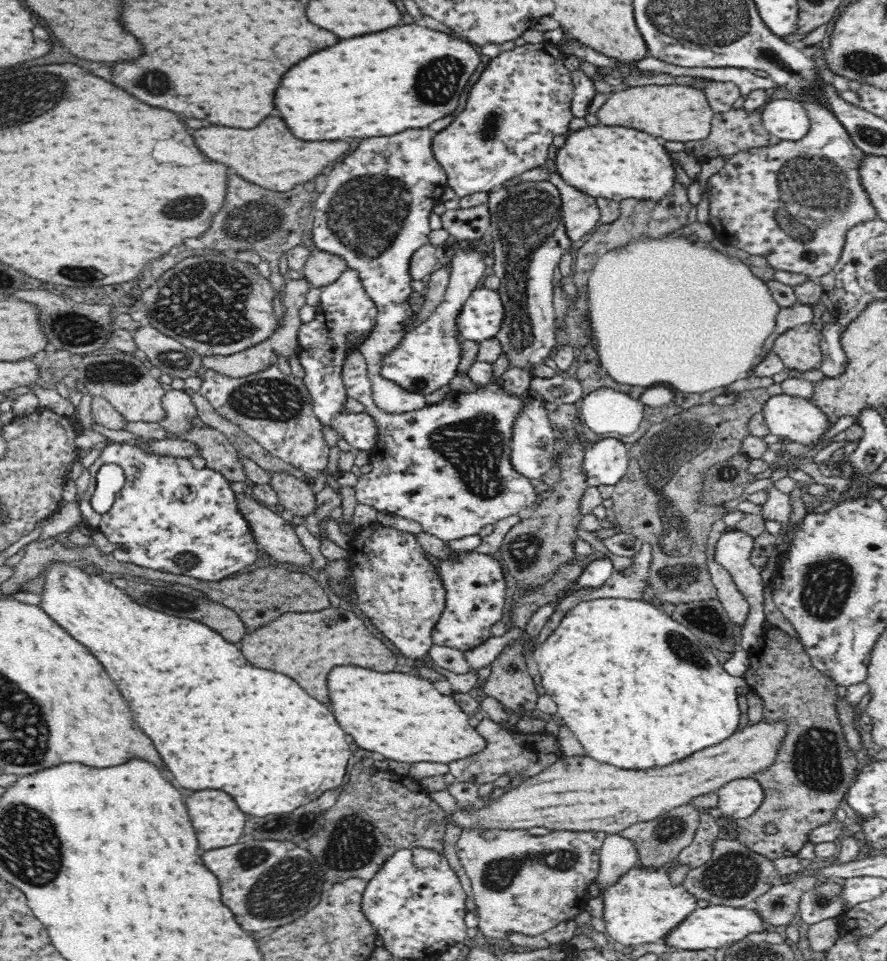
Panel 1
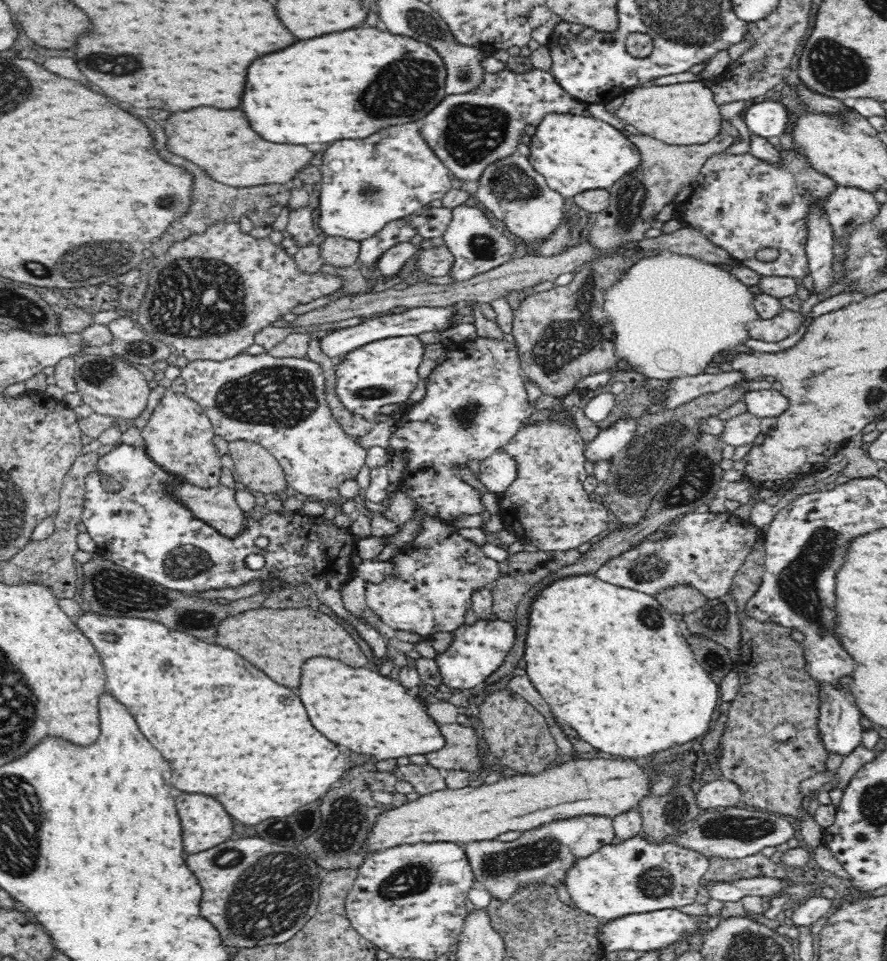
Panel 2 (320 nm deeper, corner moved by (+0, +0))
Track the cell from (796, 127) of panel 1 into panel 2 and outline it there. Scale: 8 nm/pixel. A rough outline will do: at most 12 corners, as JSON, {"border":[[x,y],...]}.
{"border":[[778,100],[754,103],[743,115],[752,135],[780,137],[788,109]]}

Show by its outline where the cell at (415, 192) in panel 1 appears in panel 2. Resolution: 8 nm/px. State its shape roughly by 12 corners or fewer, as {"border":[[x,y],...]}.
{"border":[[410,122],[330,144],[317,228],[369,239],[452,188]]}

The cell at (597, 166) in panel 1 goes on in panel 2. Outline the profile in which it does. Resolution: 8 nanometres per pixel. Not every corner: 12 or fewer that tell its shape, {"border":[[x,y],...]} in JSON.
{"border":[[544,115],[530,165],[564,199],[642,164],[592,116]]}

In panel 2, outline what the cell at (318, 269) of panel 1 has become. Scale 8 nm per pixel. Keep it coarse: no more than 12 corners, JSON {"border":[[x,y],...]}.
{"border":[[324,236],[318,241],[324,264],[356,266],[360,241]]}

